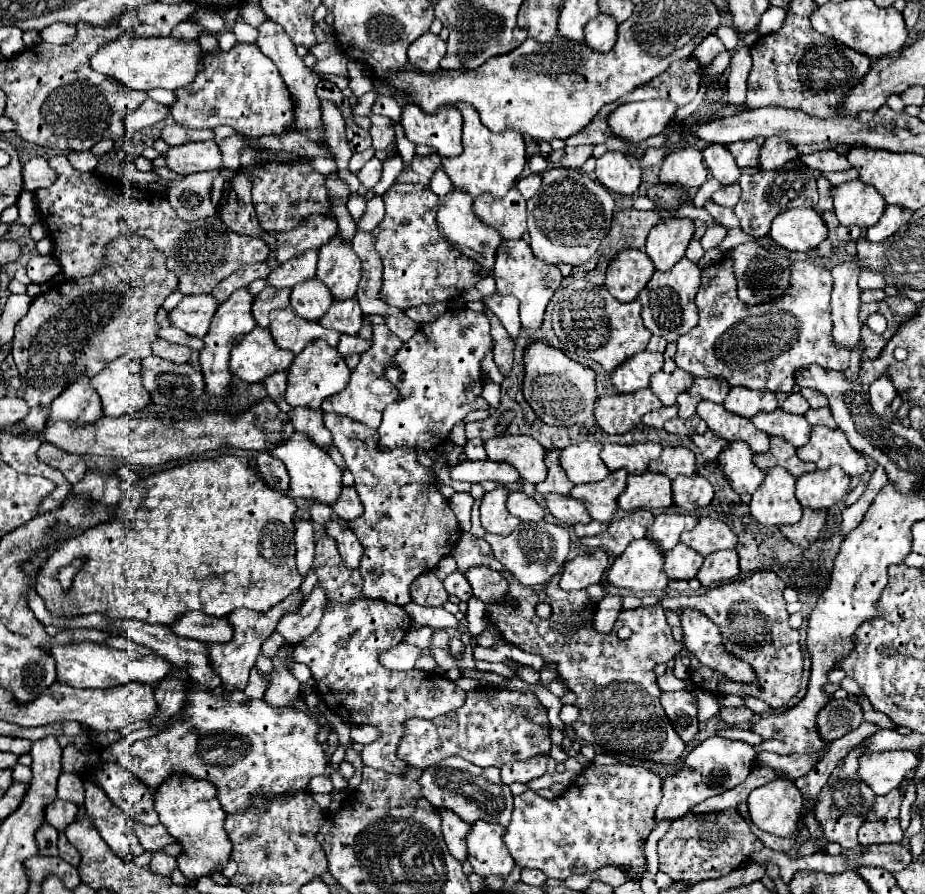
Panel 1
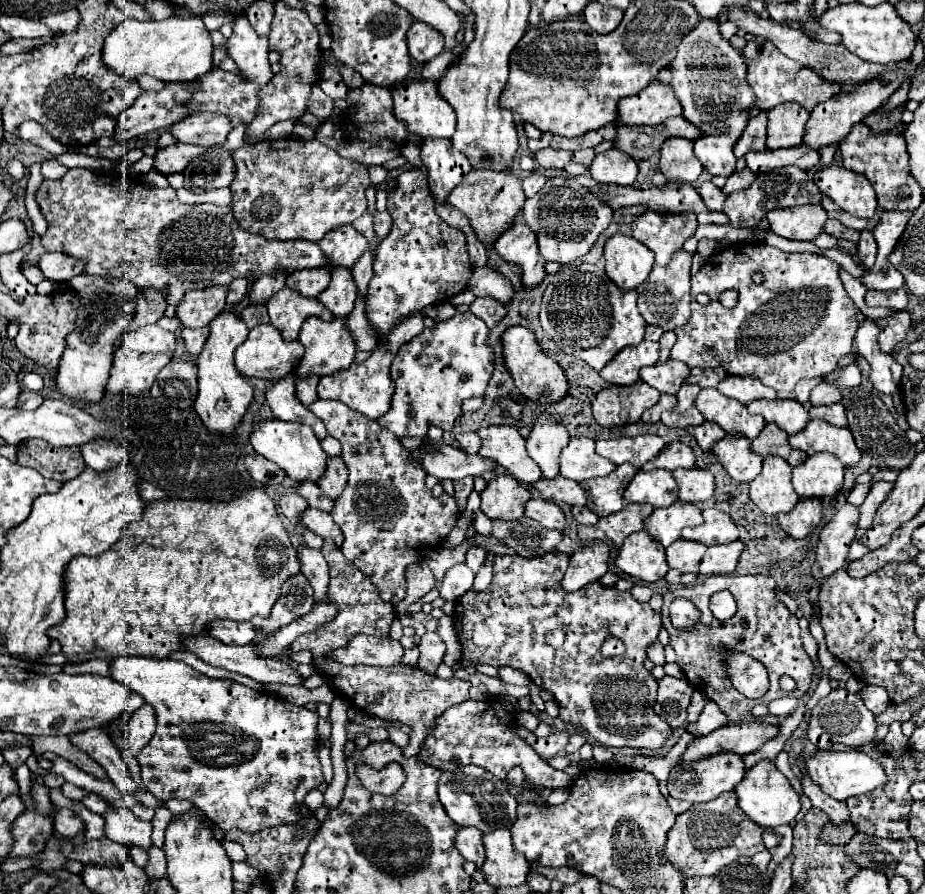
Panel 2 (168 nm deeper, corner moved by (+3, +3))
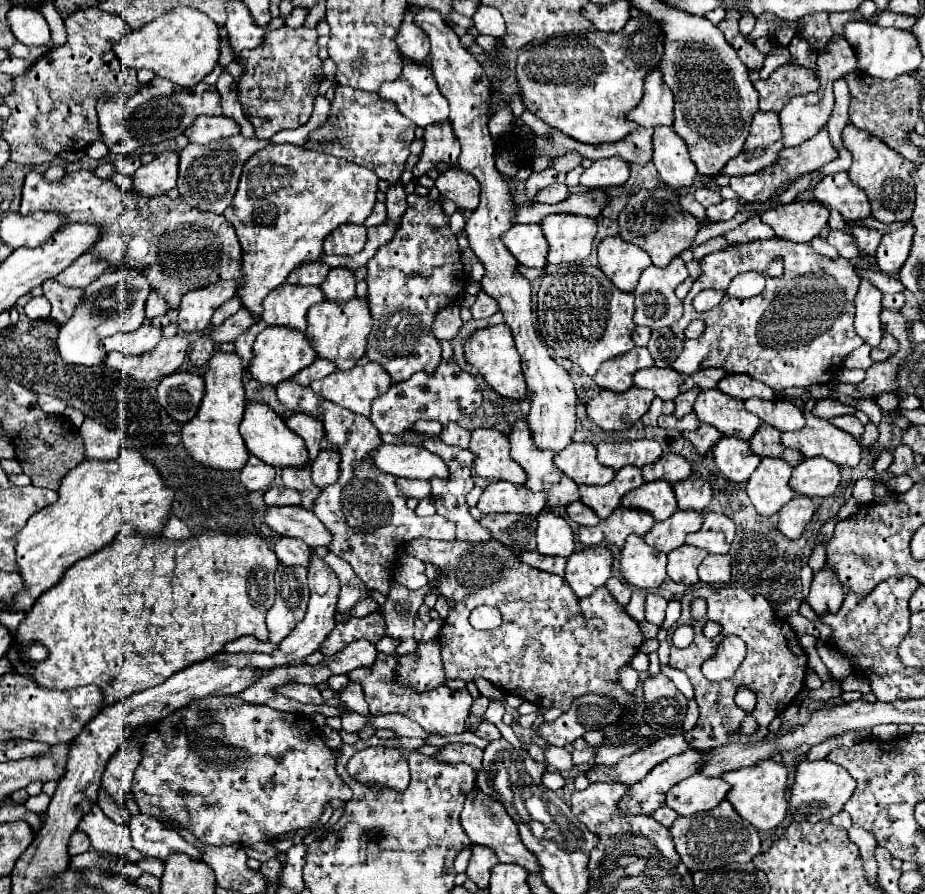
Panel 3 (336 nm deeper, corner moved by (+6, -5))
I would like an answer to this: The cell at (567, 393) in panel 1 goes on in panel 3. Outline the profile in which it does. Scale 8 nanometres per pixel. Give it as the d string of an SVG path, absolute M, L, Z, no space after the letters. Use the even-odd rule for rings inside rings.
M497 324L497 326L489 326L473 332L463 344L463 356L473 368L477 368L477 372L483 376L489 388L493 388L497 394L515 398L515 400L527 398L527 386L521 372L521 358L515 348L511 330L507 330L507 324Z

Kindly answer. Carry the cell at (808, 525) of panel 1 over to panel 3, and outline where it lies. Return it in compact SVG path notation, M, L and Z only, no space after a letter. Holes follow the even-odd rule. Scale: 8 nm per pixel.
M795 496L779 510L779 530L787 538L799 538L815 514L815 504L809 496Z

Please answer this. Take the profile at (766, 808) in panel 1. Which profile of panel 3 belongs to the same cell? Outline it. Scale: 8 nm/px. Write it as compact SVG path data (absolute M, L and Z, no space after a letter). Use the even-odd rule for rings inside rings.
M761 760L753 766L725 772L723 780L731 784L731 790L727 792L727 800L733 804L733 808L739 812L743 820L751 822L759 830L771 830L783 822L787 814L787 800L785 800L787 768L785 764L777 764L773 760Z

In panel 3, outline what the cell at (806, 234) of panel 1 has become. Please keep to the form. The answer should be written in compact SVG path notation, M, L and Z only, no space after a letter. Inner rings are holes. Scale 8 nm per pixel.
M797 200L763 212L761 220L785 240L811 242L827 226L829 210L821 204Z

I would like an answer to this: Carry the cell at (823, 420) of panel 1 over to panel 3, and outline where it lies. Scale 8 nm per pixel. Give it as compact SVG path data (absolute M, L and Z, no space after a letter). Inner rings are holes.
M847 414L847 416L837 416L837 418L831 418L829 422L831 422L833 426L837 426L837 428L849 432L855 440L859 440L859 438L863 436L863 424L859 422L857 416L851 416L851 414Z

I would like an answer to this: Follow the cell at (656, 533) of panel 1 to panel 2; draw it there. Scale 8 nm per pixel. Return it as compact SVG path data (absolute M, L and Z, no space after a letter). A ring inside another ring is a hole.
M676 502L668 508L656 508L646 518L646 532L664 548L680 538L682 528L702 524L702 512L694 504Z

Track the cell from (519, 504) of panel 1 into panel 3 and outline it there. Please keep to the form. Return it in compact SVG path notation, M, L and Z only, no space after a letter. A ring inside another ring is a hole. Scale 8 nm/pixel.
M541 512L537 516L537 552L543 556L569 558L575 552L575 538L563 516Z

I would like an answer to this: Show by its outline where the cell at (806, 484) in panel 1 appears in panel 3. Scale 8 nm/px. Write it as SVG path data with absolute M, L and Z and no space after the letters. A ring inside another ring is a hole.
M809 458L793 468L791 488L809 498L833 496L839 486L839 466L827 458Z

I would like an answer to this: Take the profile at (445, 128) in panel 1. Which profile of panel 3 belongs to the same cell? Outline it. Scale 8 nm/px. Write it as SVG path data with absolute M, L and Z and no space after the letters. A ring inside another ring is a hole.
M403 56L403 72L401 72L401 76L397 80L393 80L393 82L383 82L381 88L379 88L379 96L387 98L387 100L395 100L399 112L403 112L403 116L413 120L421 128L425 128L429 124L435 124L435 122L443 122L443 120L449 118L447 100L439 92L439 88L435 84L435 78L431 76L431 68L427 64L413 62L413 60L405 58L405 56Z

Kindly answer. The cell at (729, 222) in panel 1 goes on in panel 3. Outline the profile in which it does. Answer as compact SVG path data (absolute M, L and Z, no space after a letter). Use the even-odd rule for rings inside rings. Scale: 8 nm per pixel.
M703 188L703 190L697 190L697 192L695 192L695 200L697 200L699 204L703 204L705 208L709 208L709 206L713 206L713 204L719 204L723 198L721 198L719 192Z

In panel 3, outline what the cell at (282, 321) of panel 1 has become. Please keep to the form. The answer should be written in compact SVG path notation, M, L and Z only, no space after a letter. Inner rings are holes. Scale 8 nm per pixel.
M281 284L271 290L263 300L263 320L269 326L287 324L291 328L307 328L307 310L323 302L325 296L319 286L299 286L299 284Z

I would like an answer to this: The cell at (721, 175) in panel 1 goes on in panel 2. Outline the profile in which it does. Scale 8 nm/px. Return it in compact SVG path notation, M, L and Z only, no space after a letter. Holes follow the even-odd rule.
M700 20L698 28L694 28L688 36L682 38L682 44L678 46L678 56L670 62L672 68L672 88L676 98L680 100L684 112L682 116L690 120L694 126L702 128L702 138L694 140L694 154L700 158L702 166L712 174L712 176L732 176L736 170L736 156L732 152L734 140L742 134L742 128L746 128L748 122L748 108L754 106L754 92L750 92L746 84L746 58L740 56L730 42L726 42L720 32L718 24L714 20Z

